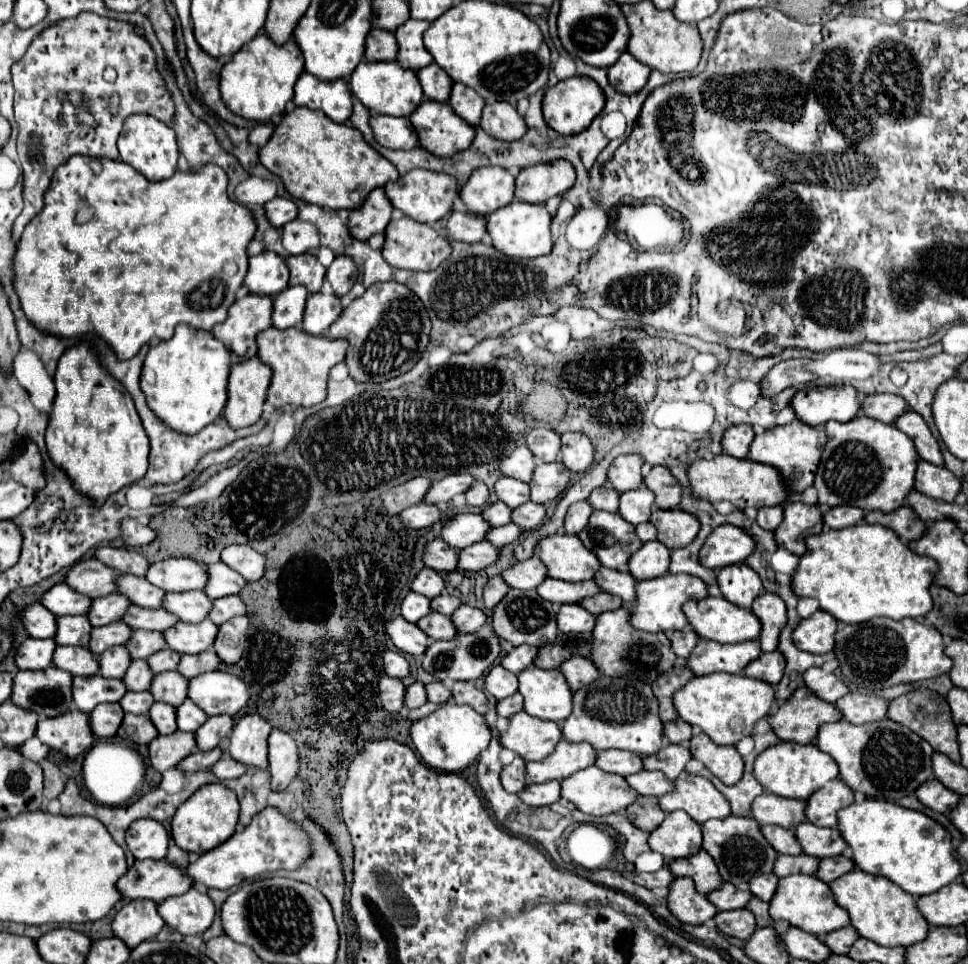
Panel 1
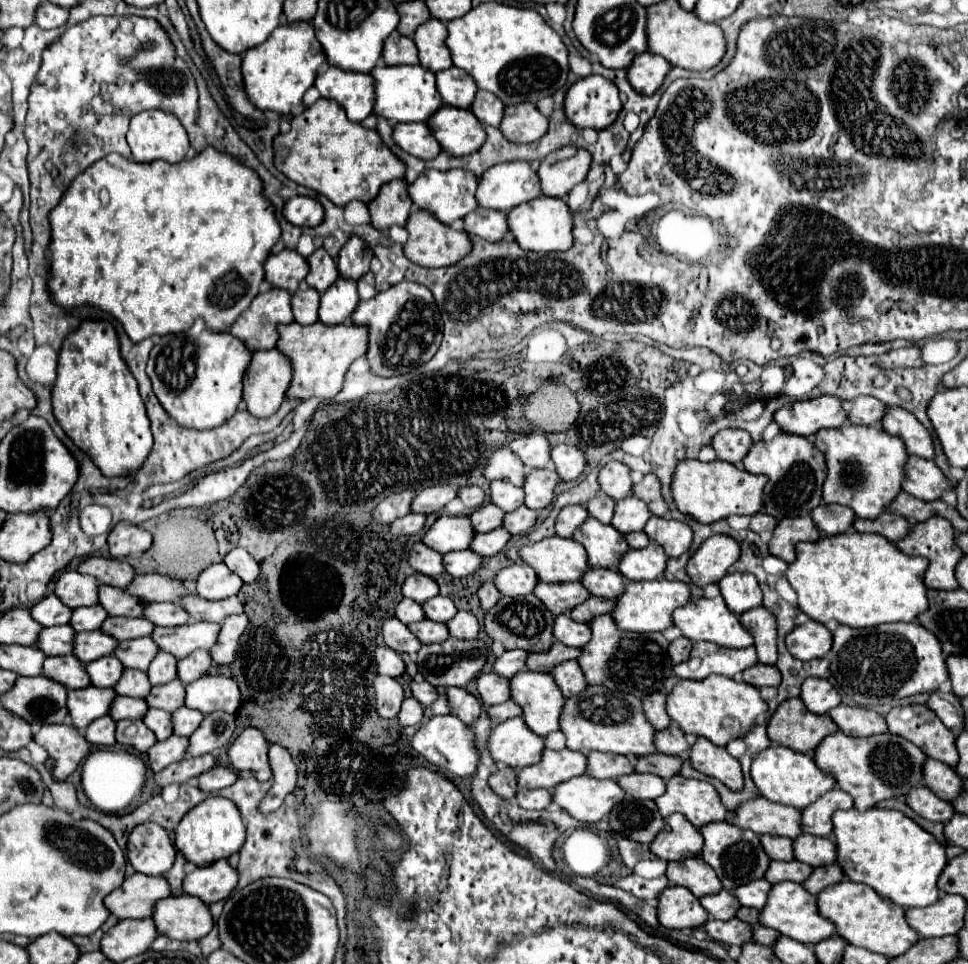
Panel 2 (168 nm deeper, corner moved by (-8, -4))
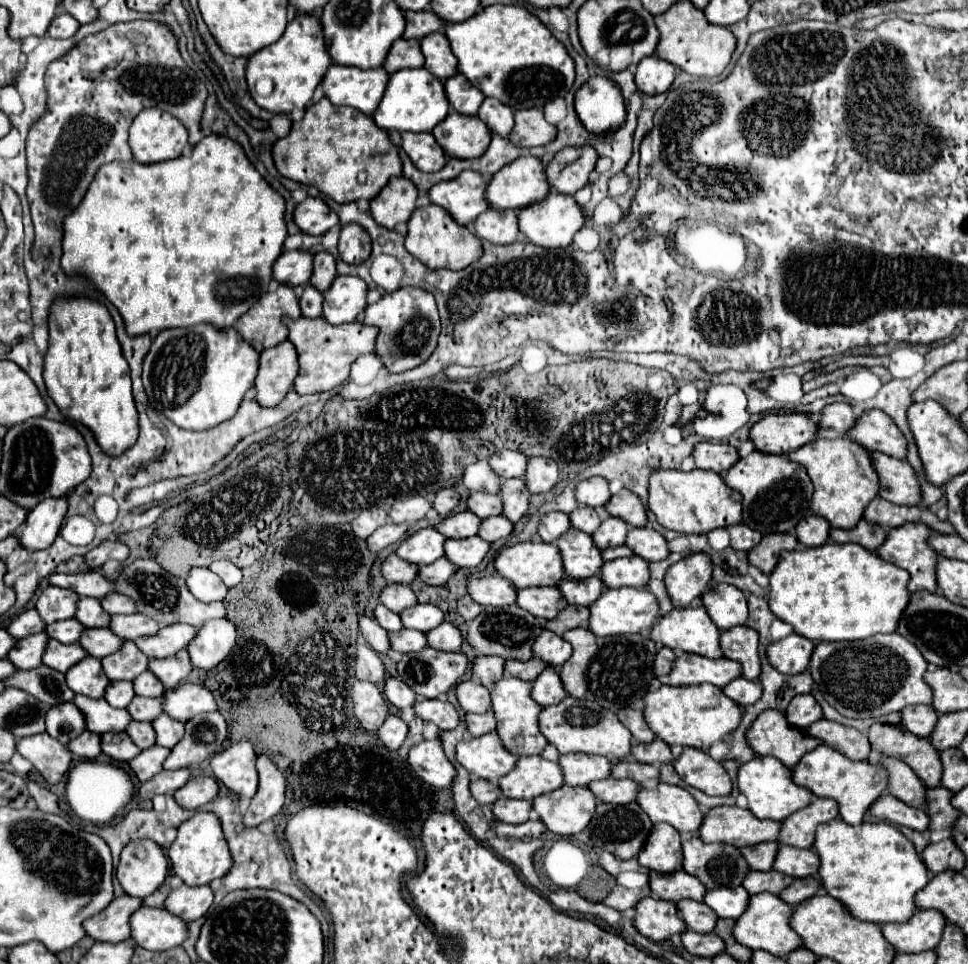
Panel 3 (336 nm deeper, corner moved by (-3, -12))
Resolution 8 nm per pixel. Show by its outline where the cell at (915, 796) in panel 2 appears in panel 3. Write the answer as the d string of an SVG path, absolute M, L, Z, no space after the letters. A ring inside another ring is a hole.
M889 793L881 795L873 803L873 807L869 807L869 813L881 821L889 821L893 825L903 825L903 827L909 827L915 831L925 831L929 825L927 813L923 809L909 807Z

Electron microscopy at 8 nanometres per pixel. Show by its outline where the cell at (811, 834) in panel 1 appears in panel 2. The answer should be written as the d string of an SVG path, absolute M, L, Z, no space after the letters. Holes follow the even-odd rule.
M802 833L794 841L794 855L798 861L812 867L832 865L836 861L836 843L830 837L816 837Z

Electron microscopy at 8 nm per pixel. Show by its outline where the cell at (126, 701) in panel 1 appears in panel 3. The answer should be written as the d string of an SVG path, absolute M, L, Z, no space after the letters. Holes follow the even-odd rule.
M75 695L73 703L83 711L85 717L85 729L95 731L95 733L119 733L125 731L125 727L131 721L131 715L125 709L115 709L111 707L105 699L91 699L85 695Z

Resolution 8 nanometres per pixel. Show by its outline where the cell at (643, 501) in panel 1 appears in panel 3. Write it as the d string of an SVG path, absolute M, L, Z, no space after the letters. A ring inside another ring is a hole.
M609 517L599 525L599 529L591 535L591 539L599 549L607 549L607 547L623 545L625 537L627 537L627 531L629 531L629 527L623 519Z

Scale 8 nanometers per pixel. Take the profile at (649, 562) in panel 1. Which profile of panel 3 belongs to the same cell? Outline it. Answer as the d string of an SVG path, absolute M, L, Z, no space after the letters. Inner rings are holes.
M637 555L615 559L609 563L603 563L601 567L601 581L607 587L625 587L631 583L631 587L643 587L649 579L649 563Z

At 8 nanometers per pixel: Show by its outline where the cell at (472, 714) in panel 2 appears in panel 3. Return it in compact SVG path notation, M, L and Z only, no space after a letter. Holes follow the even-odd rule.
M419 699L415 705L415 715L423 721L433 721L439 729L455 729L459 725L457 709L449 701L441 699Z

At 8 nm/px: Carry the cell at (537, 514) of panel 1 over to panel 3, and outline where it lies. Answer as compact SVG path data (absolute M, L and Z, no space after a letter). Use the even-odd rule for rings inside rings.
M503 515L491 517L491 519L483 519L479 525L479 537L487 543L493 543L495 539L503 539L513 531L513 523L509 519L505 519Z

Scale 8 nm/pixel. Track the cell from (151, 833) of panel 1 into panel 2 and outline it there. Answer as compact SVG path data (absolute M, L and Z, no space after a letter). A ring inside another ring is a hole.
M156 823L138 825L128 839L128 859L138 873L162 875L176 857L176 849L164 827Z

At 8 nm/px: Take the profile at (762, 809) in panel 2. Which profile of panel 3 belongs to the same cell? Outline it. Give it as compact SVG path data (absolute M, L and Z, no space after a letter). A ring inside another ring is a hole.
M735 805L709 809L699 827L699 837L705 843L731 843L733 847L775 841L777 833L779 823L755 819L749 809L739 809Z

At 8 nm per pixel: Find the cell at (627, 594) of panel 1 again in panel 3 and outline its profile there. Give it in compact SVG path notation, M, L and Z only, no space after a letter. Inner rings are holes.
M597 575L589 577L589 579L565 577L557 587L559 587L559 591L563 591L563 597L567 599L567 603L587 607L595 599L599 599L599 595L603 591L603 581Z

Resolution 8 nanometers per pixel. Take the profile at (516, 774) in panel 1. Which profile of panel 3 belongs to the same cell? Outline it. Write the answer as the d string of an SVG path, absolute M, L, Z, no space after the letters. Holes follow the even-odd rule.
M485 779L471 781L469 791L475 797L475 801L481 803L481 805L493 805L495 799L499 799L499 795L501 795L499 793L499 787L495 787L495 783L489 783Z

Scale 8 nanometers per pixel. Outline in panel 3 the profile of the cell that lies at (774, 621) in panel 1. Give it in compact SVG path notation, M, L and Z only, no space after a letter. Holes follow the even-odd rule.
M745 625L721 631L721 637L719 637L719 645L723 647L723 657L741 663L741 675L749 681L757 679L761 671L757 639L759 635Z

